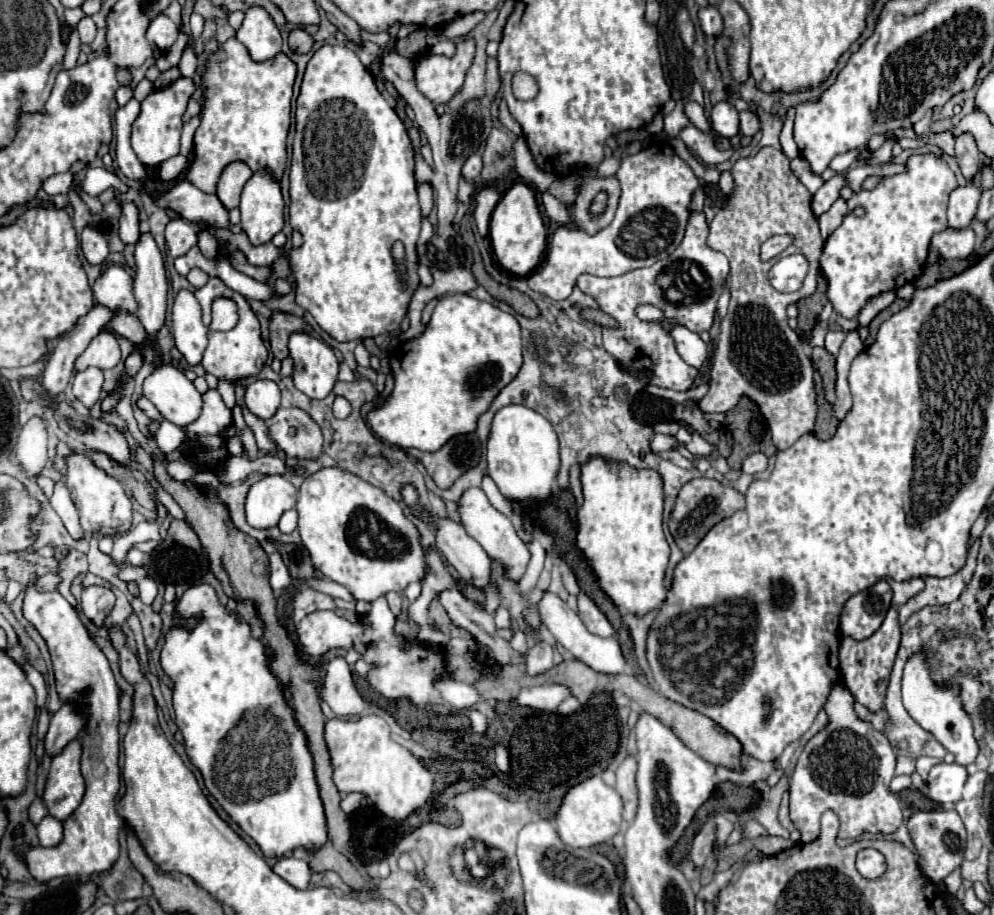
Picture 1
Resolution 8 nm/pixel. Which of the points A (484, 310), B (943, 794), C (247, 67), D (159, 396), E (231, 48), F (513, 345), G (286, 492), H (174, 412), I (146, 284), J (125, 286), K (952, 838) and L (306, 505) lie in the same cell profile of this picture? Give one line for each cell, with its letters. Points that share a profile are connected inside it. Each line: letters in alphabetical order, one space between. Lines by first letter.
A F
B
C E
D H
G
I
J
K
L

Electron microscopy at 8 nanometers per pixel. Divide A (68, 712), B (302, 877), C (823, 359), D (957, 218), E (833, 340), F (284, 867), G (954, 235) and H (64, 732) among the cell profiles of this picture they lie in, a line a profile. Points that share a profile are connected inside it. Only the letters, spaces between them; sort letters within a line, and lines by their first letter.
A H
B F
C
D
E
G

